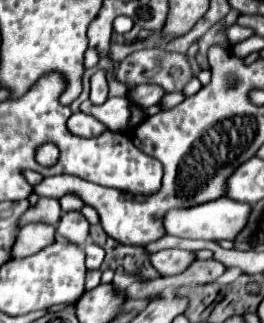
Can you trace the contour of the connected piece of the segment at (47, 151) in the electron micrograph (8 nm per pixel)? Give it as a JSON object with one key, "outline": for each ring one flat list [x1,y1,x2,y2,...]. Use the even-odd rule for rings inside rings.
{"outline":[[52,142,40,144,36,148,36,162,40,162,40,166,54,166,58,162,58,156,60,156,60,150]]}

